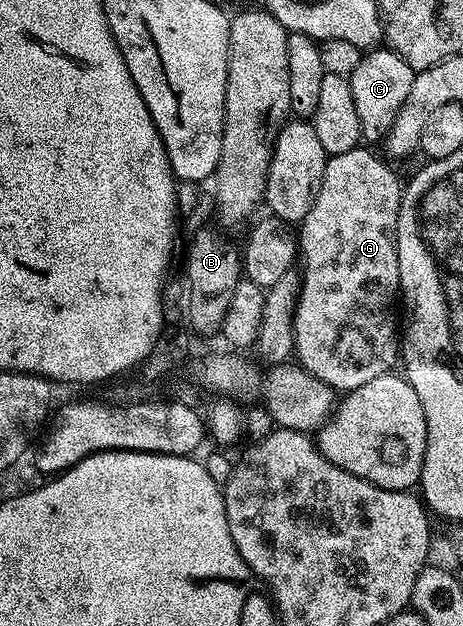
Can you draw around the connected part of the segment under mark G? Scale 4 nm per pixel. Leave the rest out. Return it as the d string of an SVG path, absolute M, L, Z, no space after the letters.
M360 146L353 150L345 150L345 154L337 154L328 159L325 166L325 174L321 178L321 190L317 190L317 198L305 214L297 228L297 260L303 264L303 272L299 276L299 296L295 299L295 317L293 318L293 338L295 339L294 359L313 378L321 378L336 393L346 394L354 390L357 386L365 386L365 382L370 382L373 378L381 378L396 367L401 356L401 340L397 335L397 324L395 328L395 304L397 308L397 297L399 291L399 263L397 262L397 246L395 245L395 231L397 230L397 218L399 217L399 207L403 197L404 185L399 184L399 176L382 160L379 156L374 156L367 146Z

